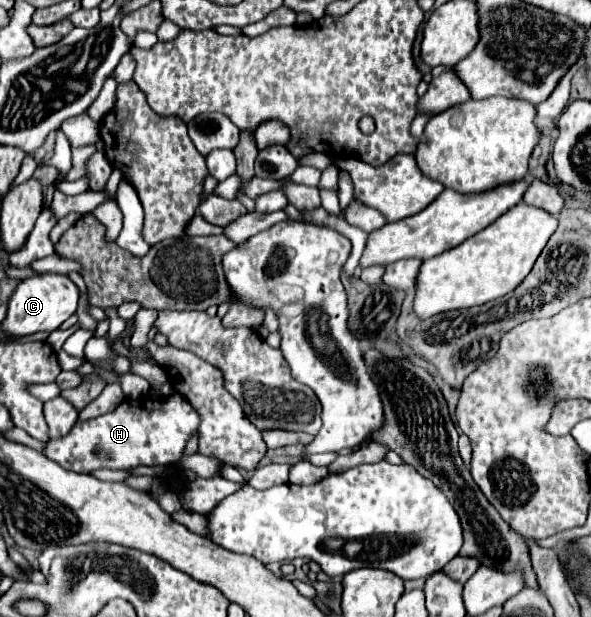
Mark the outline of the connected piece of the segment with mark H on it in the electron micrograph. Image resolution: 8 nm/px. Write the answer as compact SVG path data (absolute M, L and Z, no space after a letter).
M179 394L171 398L125 400L113 412L77 422L67 436L49 440L43 454L65 470L79 474L91 474L99 468L127 470L135 466L170 465L183 456L187 442L199 432L199 424L199 414Z

